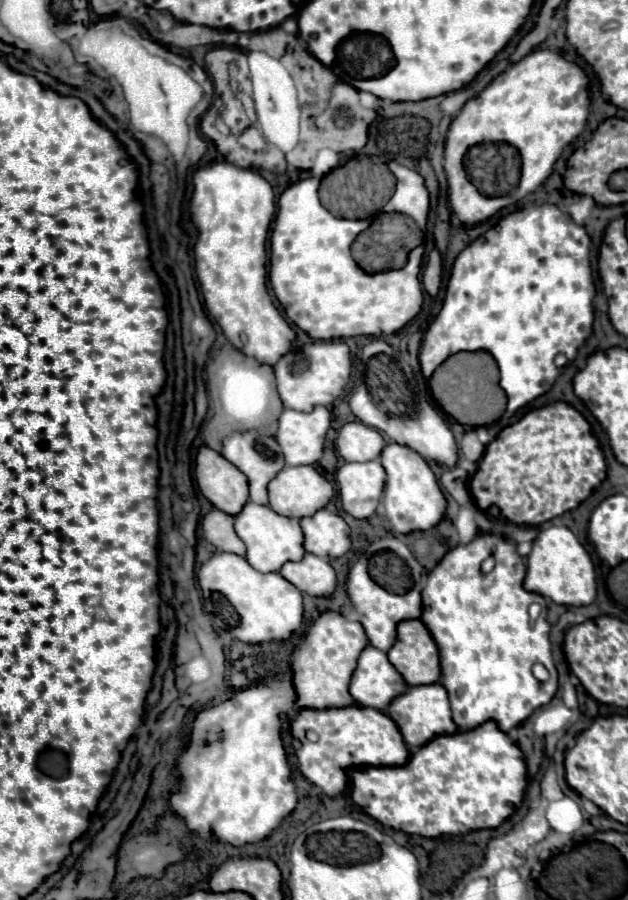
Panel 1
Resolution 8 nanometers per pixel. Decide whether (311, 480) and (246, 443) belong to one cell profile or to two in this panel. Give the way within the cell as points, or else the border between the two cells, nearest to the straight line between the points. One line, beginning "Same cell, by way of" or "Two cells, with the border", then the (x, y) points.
Two cells, with the border (267, 505), (267, 485), (285, 465)

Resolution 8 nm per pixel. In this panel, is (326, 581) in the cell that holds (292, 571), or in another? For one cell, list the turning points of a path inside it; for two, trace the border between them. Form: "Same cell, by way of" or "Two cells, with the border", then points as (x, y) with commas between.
Same cell, by way of (296, 570)

